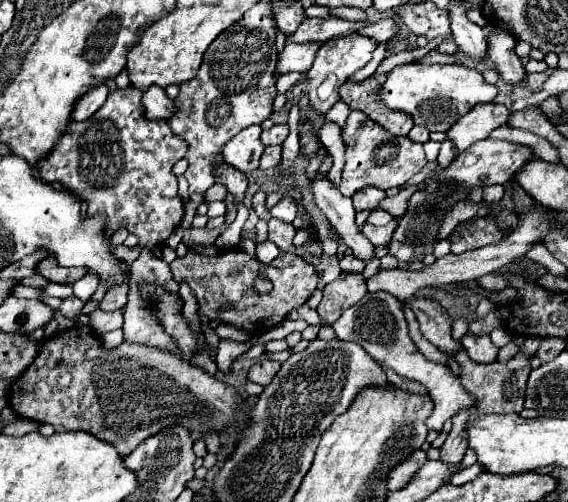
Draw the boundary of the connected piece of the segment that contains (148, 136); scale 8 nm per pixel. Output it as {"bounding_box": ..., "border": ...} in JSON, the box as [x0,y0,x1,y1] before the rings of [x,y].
{"bounding_box":[35,87,187,291],"border":[[[135,87],[115,89],[109,93],[105,105],[87,121],[71,121],[63,131],[61,139],[53,145],[53,149],[39,159],[35,165],[37,177],[45,183],[61,181],[73,195],[85,199],[89,203],[89,213],[107,213],[109,225],[105,229],[108,239],[121,227],[129,229],[129,233],[139,237],[139,245],[145,247],[141,257],[131,265],[135,271],[135,279],[147,279],[149,283],[159,283],[167,287],[167,291],[179,291],[179,283],[161,283],[159,279],[173,279],[169,265],[157,259],[151,253],[151,247],[163,243],[181,223],[183,219],[183,199],[177,195],[177,177],[173,175],[173,165],[185,157],[187,143],[181,137],[175,137],[167,121],[151,121],[145,117],[145,109],[141,103],[141,91]]]}

